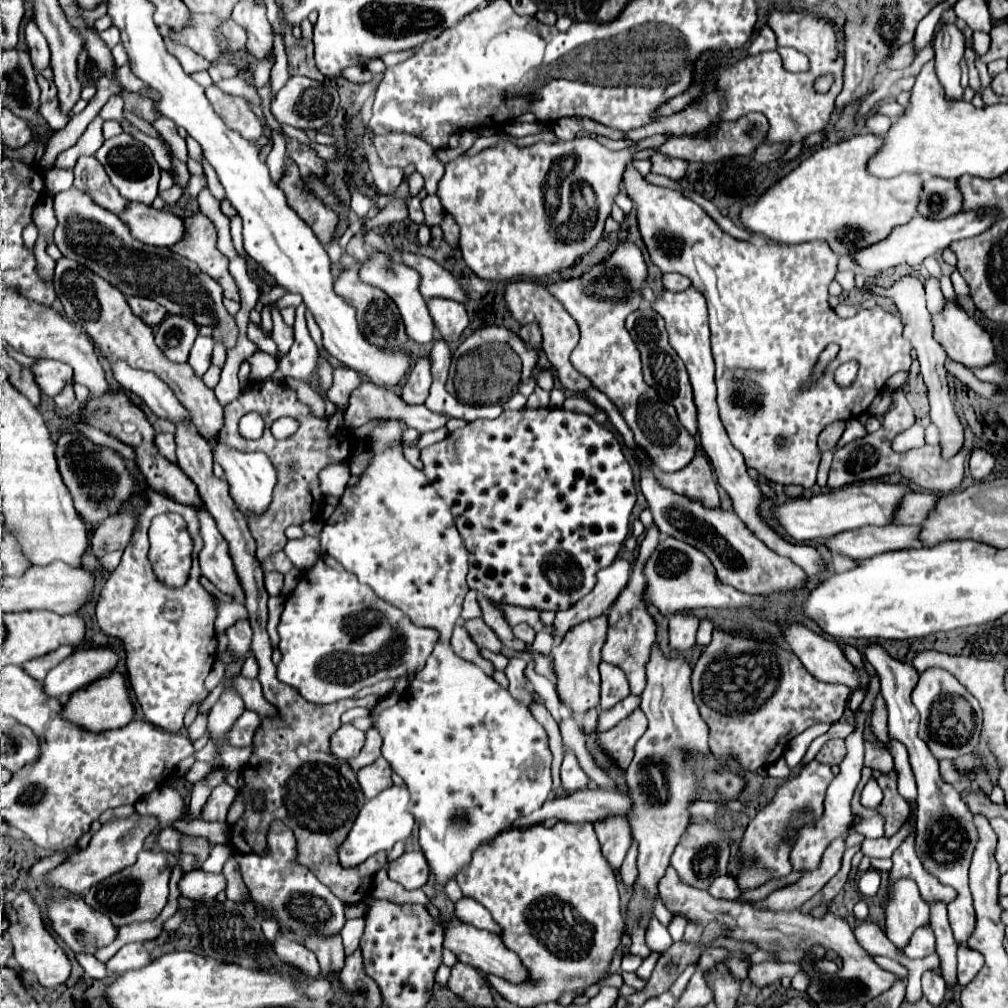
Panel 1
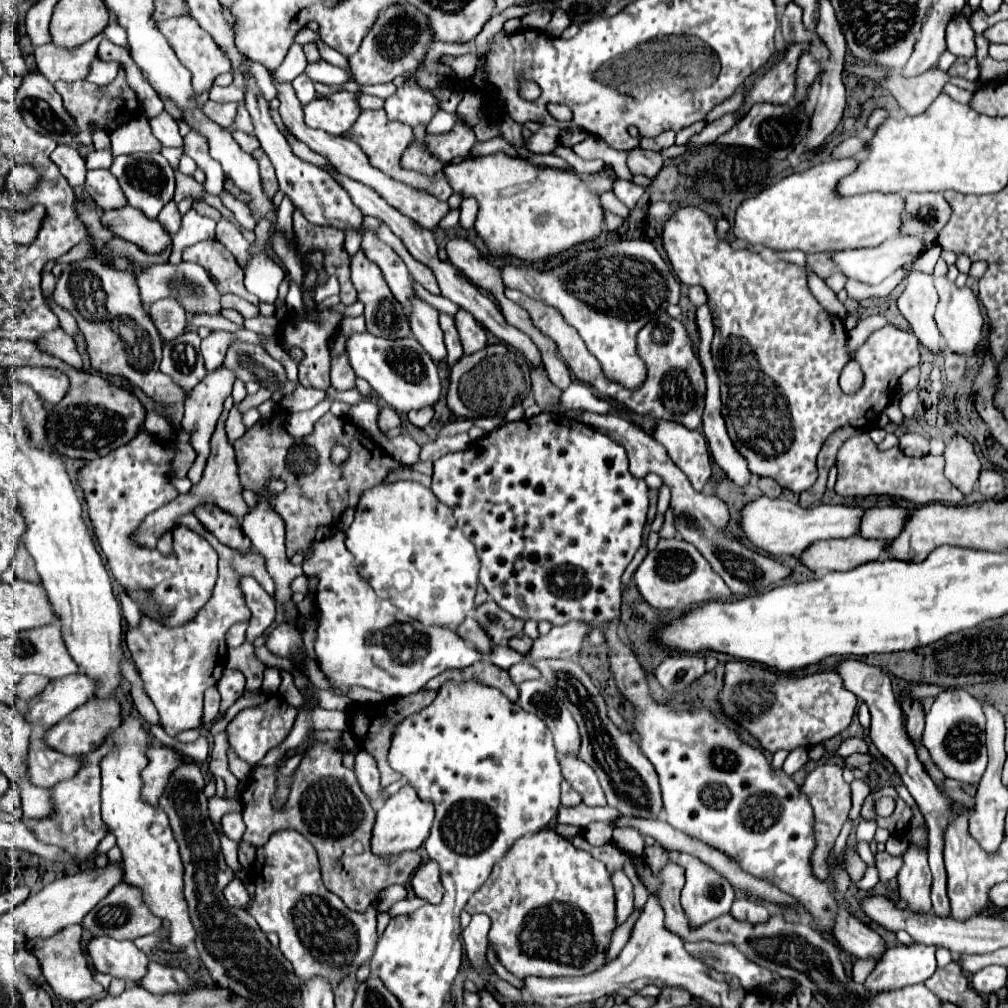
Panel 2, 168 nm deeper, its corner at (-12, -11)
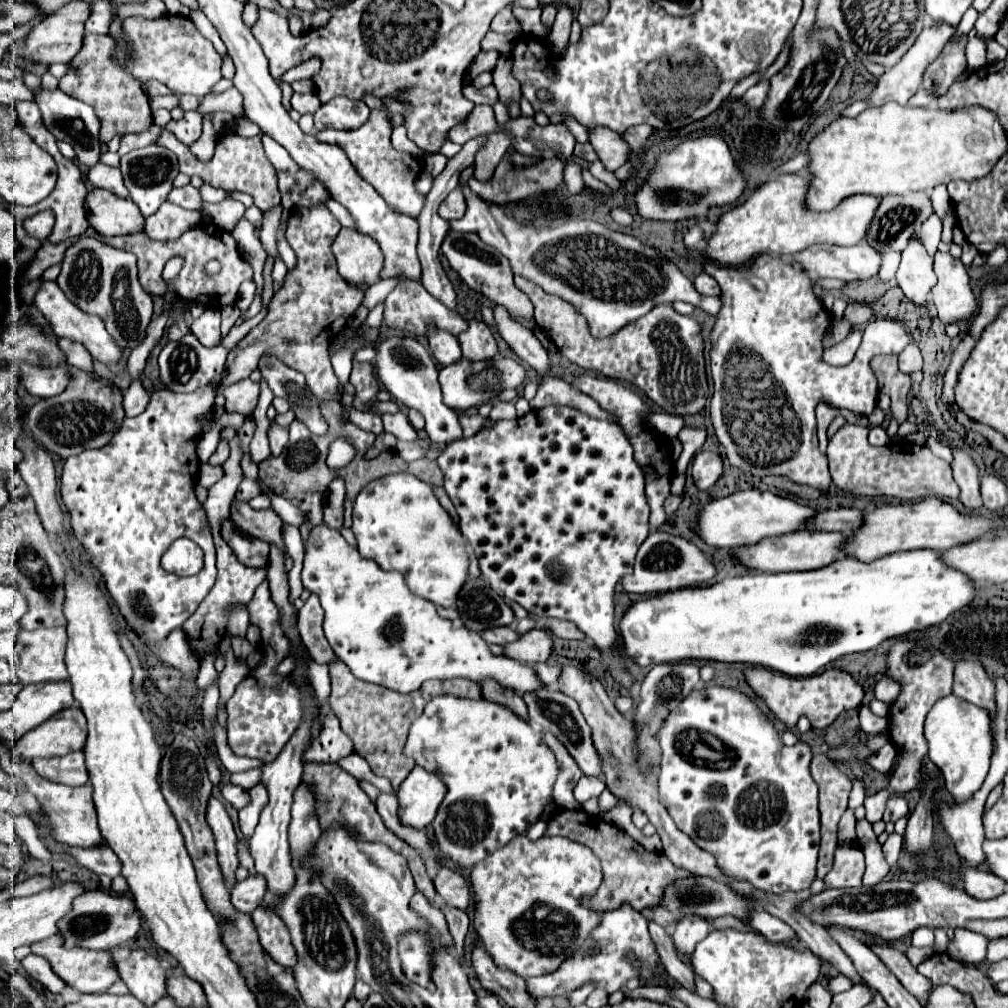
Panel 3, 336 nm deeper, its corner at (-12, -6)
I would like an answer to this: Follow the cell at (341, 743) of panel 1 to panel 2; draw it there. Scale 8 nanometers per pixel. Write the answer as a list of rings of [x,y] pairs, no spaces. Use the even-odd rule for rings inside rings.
[[[361,752],[357,754],[355,758],[355,774],[357,774],[357,780],[359,780],[359,786],[361,790],[365,792],[365,796],[373,802],[373,800],[381,800],[383,796],[383,786],[379,782],[379,770],[377,770],[377,764],[375,760]]]

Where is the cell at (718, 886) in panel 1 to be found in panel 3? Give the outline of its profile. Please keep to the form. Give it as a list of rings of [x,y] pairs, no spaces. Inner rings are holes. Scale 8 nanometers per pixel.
[[[761,909],[753,911],[753,919],[749,921],[749,925],[755,927],[761,935],[765,935],[771,941],[787,941],[787,939],[797,937],[795,931],[787,923],[783,923],[781,919],[773,917],[773,915],[769,915],[767,911],[761,911]]]

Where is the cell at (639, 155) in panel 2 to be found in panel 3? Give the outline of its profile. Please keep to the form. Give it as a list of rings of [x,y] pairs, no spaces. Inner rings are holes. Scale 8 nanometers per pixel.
[[[597,127],[597,129],[591,129],[589,139],[607,171],[615,171],[617,167],[625,165],[631,147],[623,139],[623,135],[619,135],[617,131],[611,131],[607,127]]]

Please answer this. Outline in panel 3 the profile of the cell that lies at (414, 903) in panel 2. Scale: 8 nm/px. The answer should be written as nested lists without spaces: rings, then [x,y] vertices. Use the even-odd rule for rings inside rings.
[[[519,835],[489,855],[489,859],[477,863],[471,871],[469,881],[475,911],[473,925],[479,941],[483,943],[485,951],[489,951],[497,967],[505,967],[505,971],[513,971],[523,979],[555,971],[555,967],[559,967],[569,957],[569,951],[585,943],[601,919],[599,911],[583,905],[583,899],[593,897],[603,881],[601,861],[589,847],[567,837],[541,837],[537,841],[531,841],[527,835]]]

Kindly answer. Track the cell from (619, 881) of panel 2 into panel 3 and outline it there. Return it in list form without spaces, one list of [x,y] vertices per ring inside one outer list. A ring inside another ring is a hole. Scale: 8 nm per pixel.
[[[623,903],[621,907],[601,915],[599,927],[593,929],[591,937],[567,961],[563,961],[563,965],[555,973],[527,979],[527,991],[533,997],[539,997],[539,999],[541,997],[553,997],[553,995],[569,995],[577,987],[581,987],[583,983],[597,981],[597,983],[605,985],[607,993],[613,993],[619,987],[623,987],[627,983],[627,979],[637,977],[637,969],[633,969],[625,961],[627,951],[633,951],[647,965],[657,965],[659,963],[659,955],[657,955],[655,945],[651,941],[651,935],[647,931],[645,917],[637,909]]]

